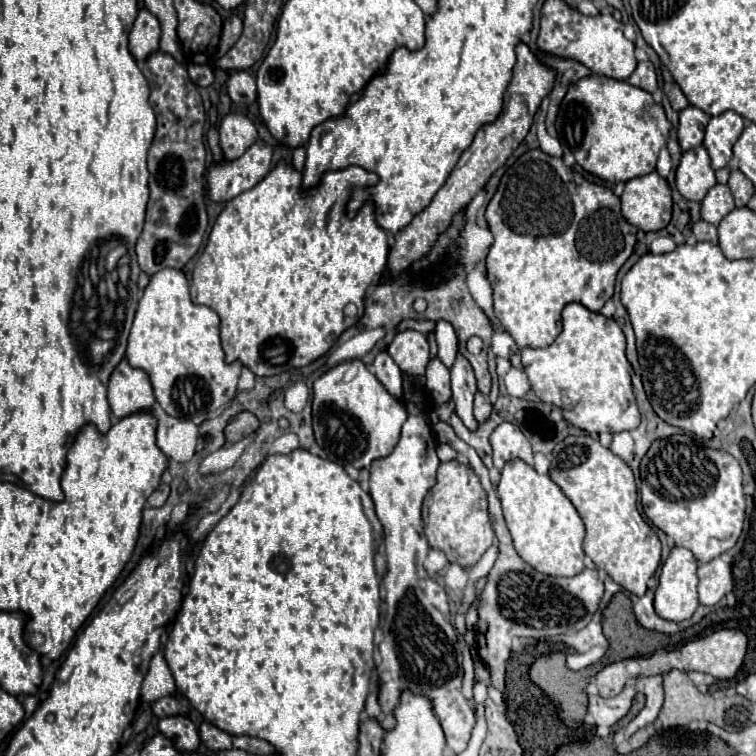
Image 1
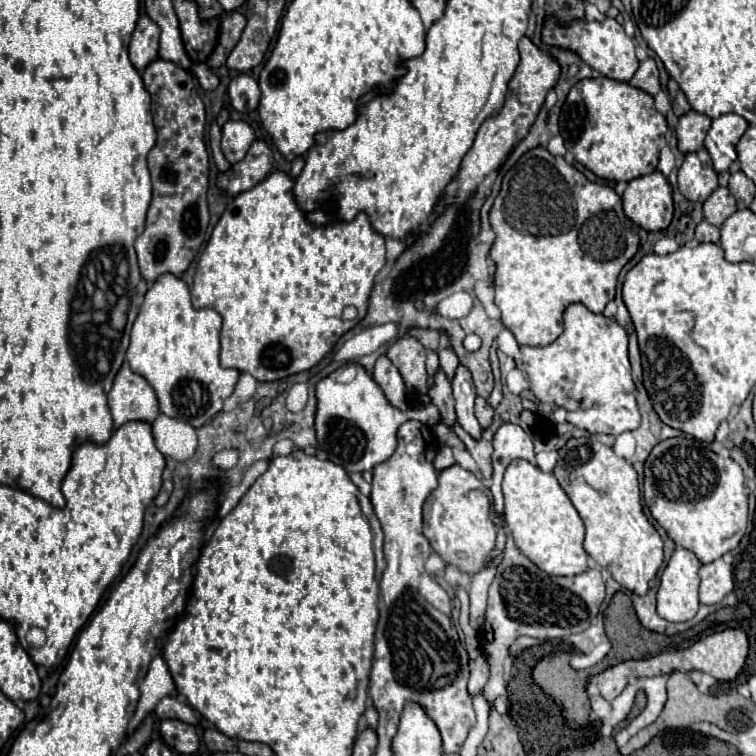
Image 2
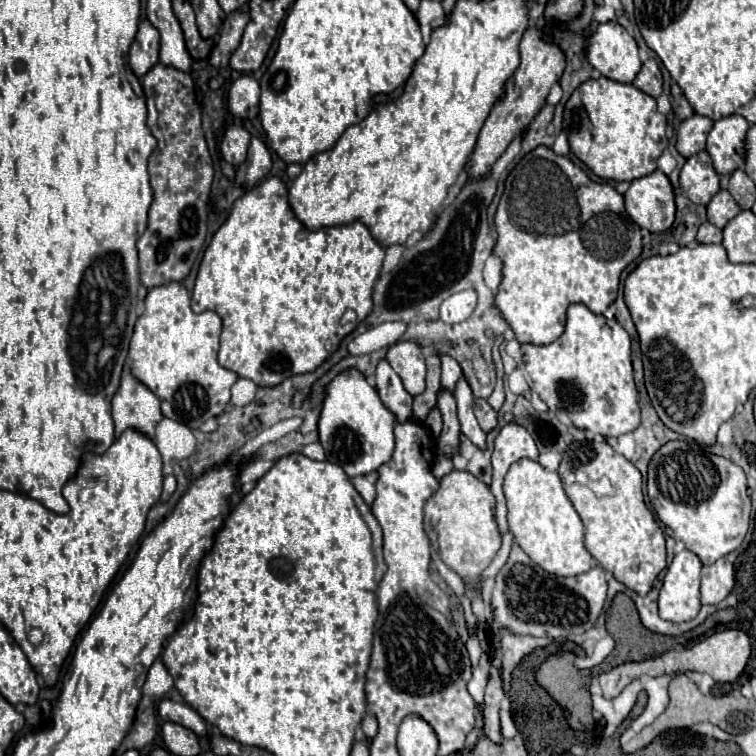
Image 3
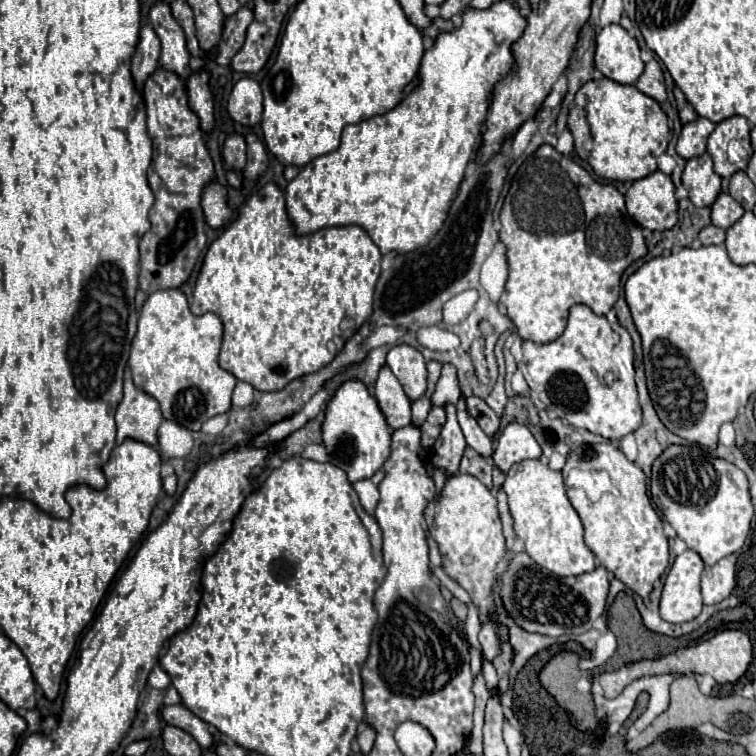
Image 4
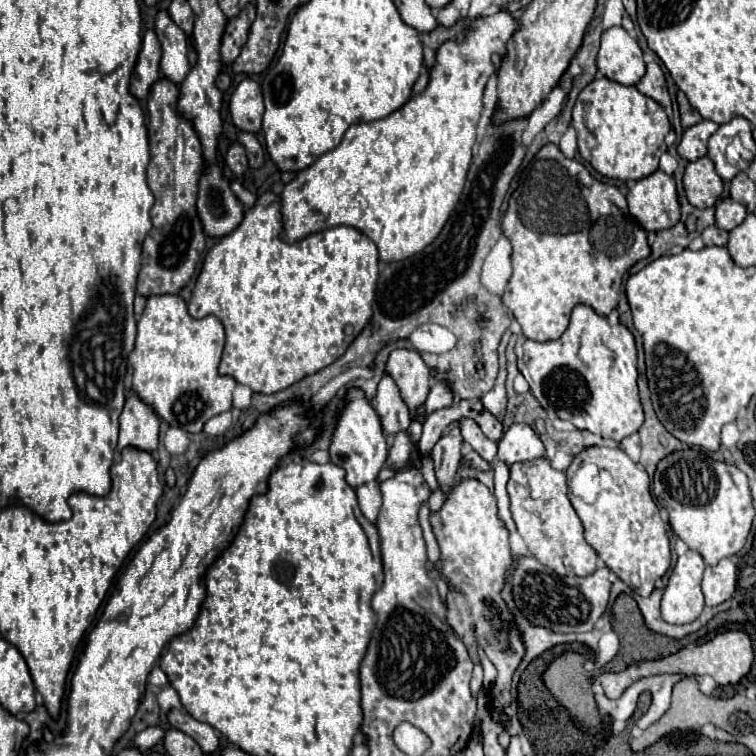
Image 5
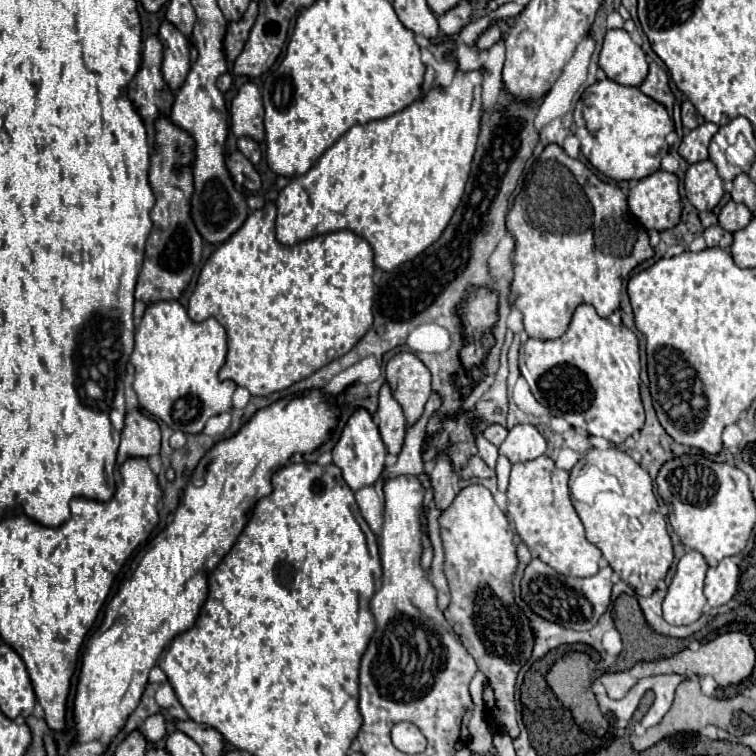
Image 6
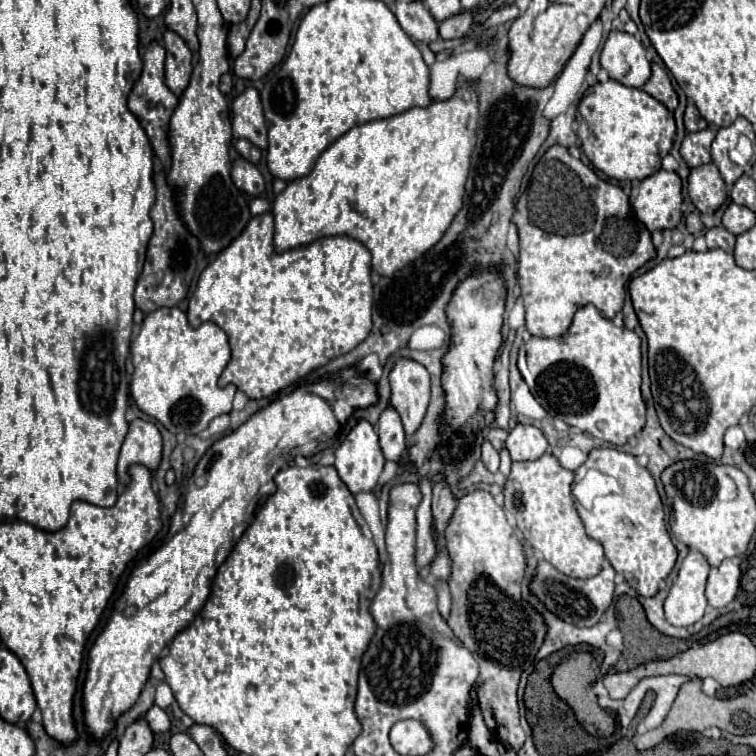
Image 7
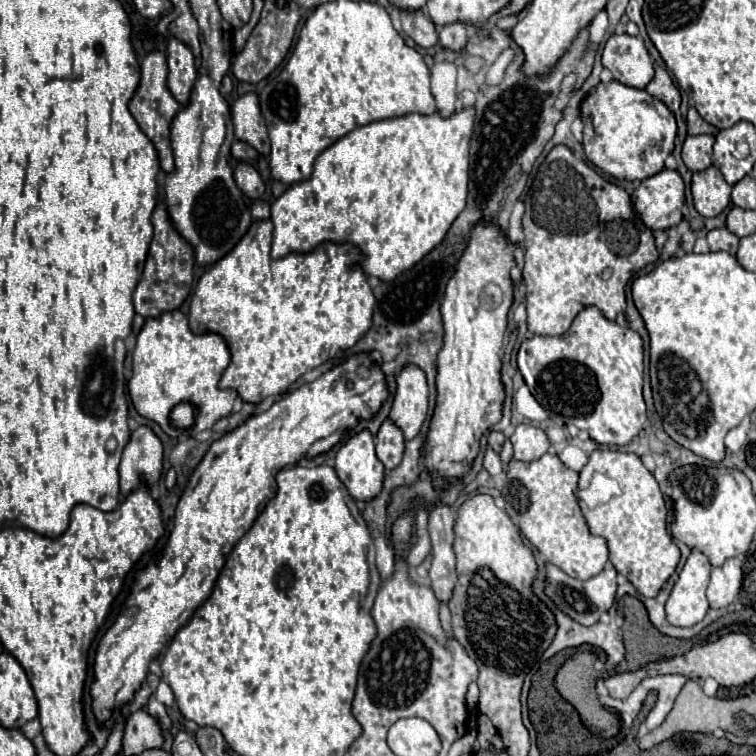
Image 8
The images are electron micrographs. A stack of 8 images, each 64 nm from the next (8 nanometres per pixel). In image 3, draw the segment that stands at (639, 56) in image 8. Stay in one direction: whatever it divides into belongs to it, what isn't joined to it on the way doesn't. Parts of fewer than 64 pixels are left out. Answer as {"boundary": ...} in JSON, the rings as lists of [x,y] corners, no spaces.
{"boundary":[[[618,22],[600,24],[588,44],[588,62],[610,80],[632,82],[642,68],[636,40]]]}

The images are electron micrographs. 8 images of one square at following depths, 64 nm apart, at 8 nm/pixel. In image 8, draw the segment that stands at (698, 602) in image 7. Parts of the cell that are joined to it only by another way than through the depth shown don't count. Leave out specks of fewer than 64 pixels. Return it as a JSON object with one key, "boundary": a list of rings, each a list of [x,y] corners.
{"boundary":[[[692,550],[678,582],[666,602],[668,622],[674,626],[694,626],[708,612],[706,588],[710,580],[710,562],[700,550]]]}

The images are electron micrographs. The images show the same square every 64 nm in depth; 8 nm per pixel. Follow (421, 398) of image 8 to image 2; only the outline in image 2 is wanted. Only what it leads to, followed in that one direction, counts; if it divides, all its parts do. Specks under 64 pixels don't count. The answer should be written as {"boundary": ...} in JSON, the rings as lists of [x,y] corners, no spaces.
{"boundary":[[[402,336],[390,346],[386,356],[392,360],[392,364],[396,364],[412,396],[420,396],[428,392],[426,368],[424,368],[426,350],[418,340],[414,340],[412,336]]]}

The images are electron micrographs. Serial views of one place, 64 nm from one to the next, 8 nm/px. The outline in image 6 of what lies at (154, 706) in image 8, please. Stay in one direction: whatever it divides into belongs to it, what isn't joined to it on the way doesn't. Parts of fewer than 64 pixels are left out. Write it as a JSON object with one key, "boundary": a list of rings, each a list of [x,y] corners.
{"boundary":[[[160,712],[148,716],[146,722],[142,724],[142,732],[144,732],[144,736],[146,736],[148,742],[160,740],[166,734],[166,720],[164,720],[164,716]]]}

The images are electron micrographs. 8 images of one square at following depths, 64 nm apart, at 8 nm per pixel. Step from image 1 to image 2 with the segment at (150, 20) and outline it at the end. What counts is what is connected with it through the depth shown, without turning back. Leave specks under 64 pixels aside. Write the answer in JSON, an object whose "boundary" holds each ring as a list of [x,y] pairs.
{"boundary":[[[140,16],[128,46],[130,62],[136,70],[144,70],[152,60],[158,58],[158,40],[160,28],[148,16]]]}

